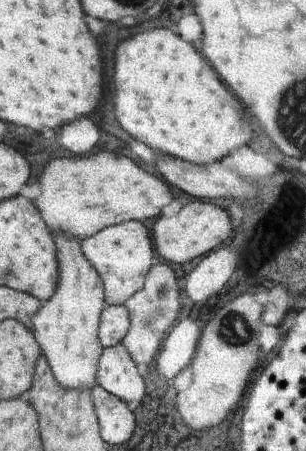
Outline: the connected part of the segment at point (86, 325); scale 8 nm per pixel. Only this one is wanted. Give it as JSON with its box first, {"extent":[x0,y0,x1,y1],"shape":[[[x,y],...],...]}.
{"extent":[32,232,105,389],"shape":[[[51,232],[58,256],[58,284],[48,302],[32,318],[33,335],[40,345],[56,382],[64,388],[88,389],[96,386],[96,370],[103,346],[98,338],[100,316],[104,310],[105,292],[98,271],[82,254],[80,238]]]}

